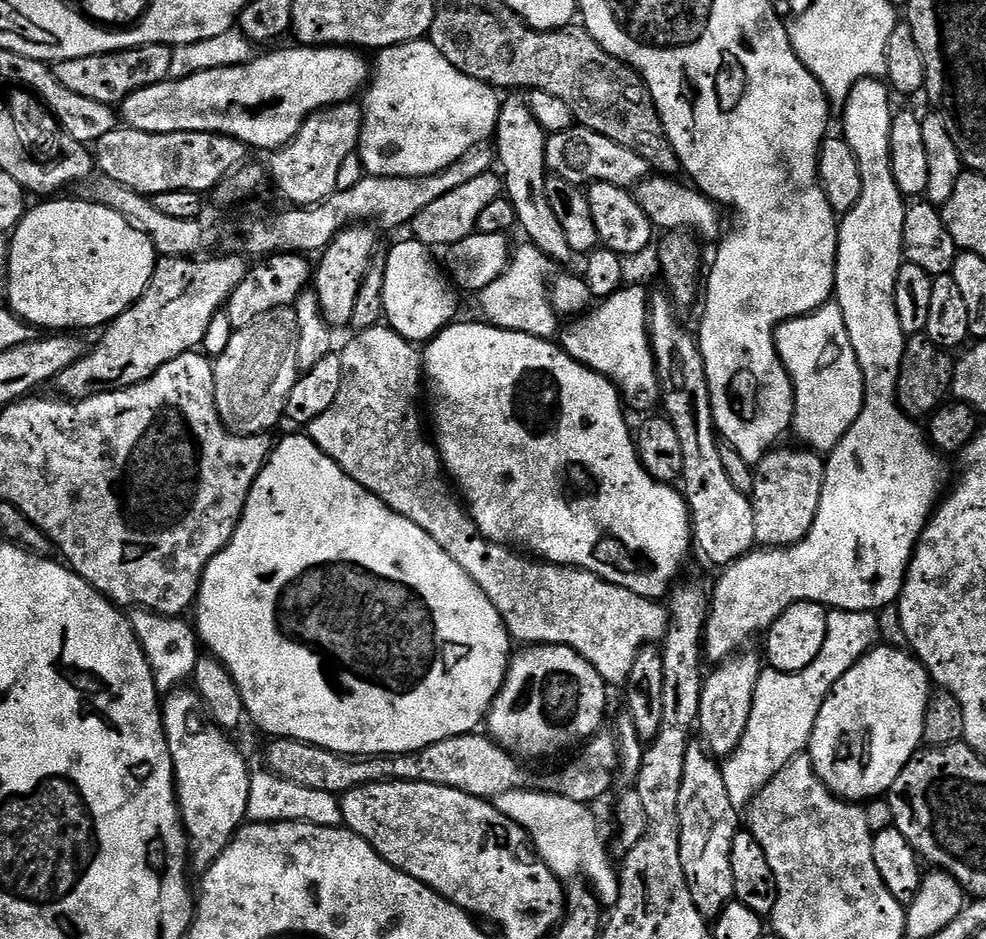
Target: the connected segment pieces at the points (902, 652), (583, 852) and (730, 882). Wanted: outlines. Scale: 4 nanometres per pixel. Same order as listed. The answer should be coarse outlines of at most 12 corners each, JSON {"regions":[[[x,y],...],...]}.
{"regions":[[[877,646],[806,749],[841,800],[883,797],[924,744],[930,677]],[[539,790],[494,803],[561,882],[615,904],[618,868],[589,805]],[[686,750],[678,826],[694,906],[719,917],[735,897],[741,827],[717,757]]]}

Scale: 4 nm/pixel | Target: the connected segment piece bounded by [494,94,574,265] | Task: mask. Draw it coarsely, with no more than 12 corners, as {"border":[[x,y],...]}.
{"border":[[512,94],[494,133],[502,188],[527,243],[573,259],[546,182],[548,136]]}

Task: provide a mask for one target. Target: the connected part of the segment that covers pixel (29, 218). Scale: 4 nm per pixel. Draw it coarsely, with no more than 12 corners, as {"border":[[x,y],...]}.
{"border":[[48,198],[11,233],[6,304],[111,324],[158,253],[122,214]]}

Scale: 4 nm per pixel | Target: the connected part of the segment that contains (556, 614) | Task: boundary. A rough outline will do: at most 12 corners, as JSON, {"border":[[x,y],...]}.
{"border":[[387,326],[339,353],[307,425],[422,526],[513,641],[564,644],[605,684],[667,607],[485,540],[424,433],[421,349]]}

